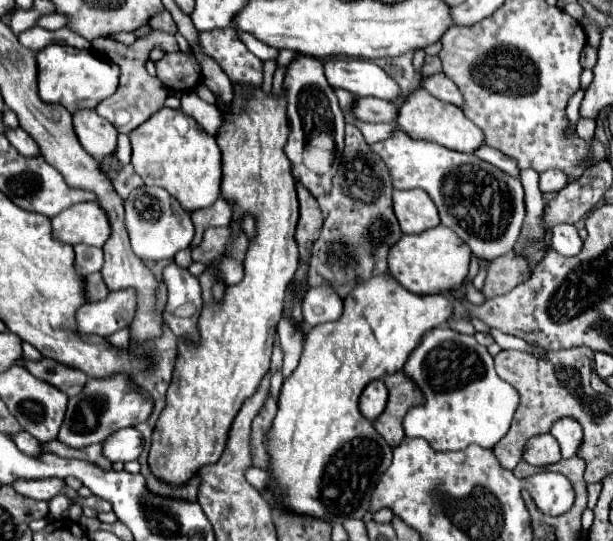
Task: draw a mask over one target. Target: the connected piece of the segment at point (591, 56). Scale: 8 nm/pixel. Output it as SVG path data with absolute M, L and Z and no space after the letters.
M589 43L585 46L581 53L580 62L584 69L593 69L597 62L597 49L592 47Z

